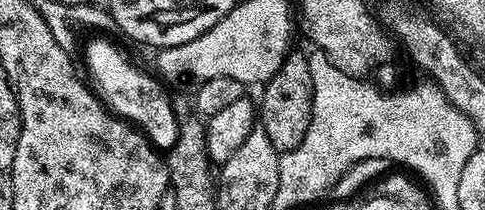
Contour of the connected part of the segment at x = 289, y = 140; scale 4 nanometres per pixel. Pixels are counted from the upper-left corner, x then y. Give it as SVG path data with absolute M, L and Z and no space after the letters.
M288 53L275 75L268 79L262 88L263 100L257 103L257 119L263 132L273 141L279 152L291 151L303 140L309 129L311 110L313 109L313 77L311 60L305 54Z

